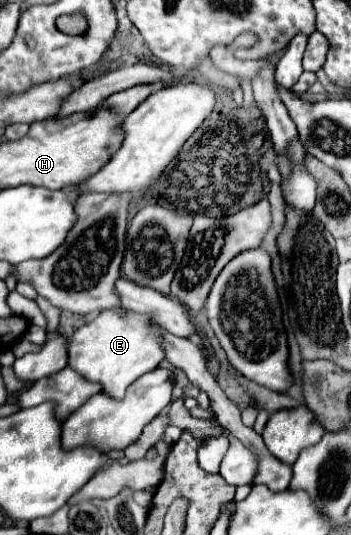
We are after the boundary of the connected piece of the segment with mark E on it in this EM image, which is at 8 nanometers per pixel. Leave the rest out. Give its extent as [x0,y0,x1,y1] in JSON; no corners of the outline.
[69,309,165,399]

